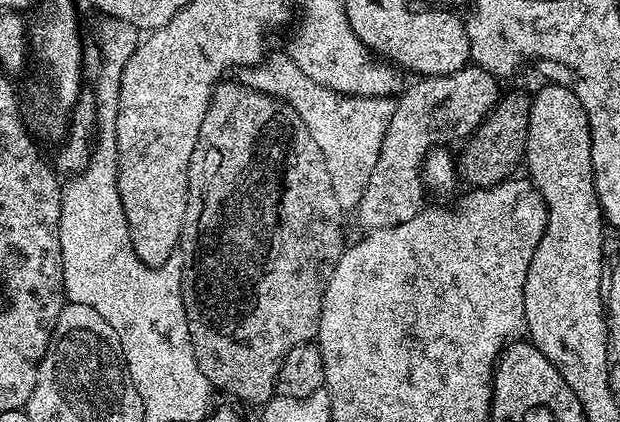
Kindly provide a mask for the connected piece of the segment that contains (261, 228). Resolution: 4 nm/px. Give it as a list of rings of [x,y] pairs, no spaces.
[[[242,82],[215,84],[215,91],[209,101],[209,109],[205,113],[205,121],[201,121],[201,133],[197,133],[197,145],[193,145],[193,157],[189,157],[189,173],[187,174],[187,208],[183,222],[183,236],[179,239],[178,250],[183,260],[183,308],[189,325],[189,337],[193,345],[193,353],[197,357],[197,365],[201,373],[211,382],[216,392],[224,391],[224,396],[244,405],[262,405],[272,398],[277,391],[279,364],[293,349],[293,345],[312,342],[319,333],[319,314],[321,301],[327,288],[329,277],[343,255],[343,219],[345,212],[337,205],[337,196],[333,194],[333,181],[329,177],[329,168],[325,166],[325,157],[321,157],[321,149],[317,149],[317,141],[309,137],[309,129],[305,129],[305,121],[297,117],[297,113],[288,103],[280,102],[273,95],[254,90]]]

